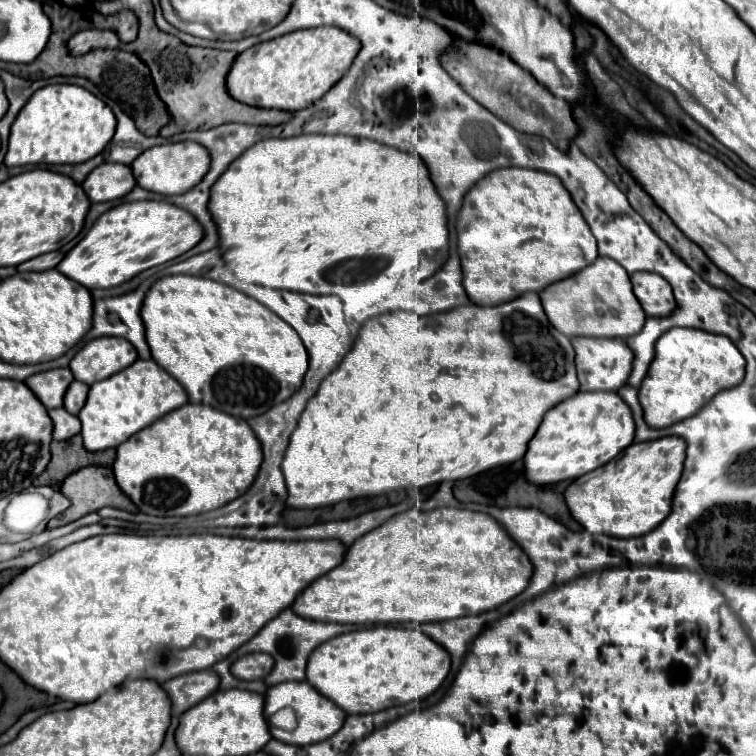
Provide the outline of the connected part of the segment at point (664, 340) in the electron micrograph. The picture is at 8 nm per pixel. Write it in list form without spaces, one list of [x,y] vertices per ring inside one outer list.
[[[671,328],[655,344],[655,358],[639,388],[645,422],[651,428],[673,426],[697,414],[719,390],[737,386],[745,376],[745,358],[727,336],[695,328]]]

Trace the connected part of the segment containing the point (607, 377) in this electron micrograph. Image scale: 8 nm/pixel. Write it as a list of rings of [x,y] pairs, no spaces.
[[[573,338],[573,348],[575,348],[575,364],[577,364],[577,376],[581,382],[581,392],[587,390],[603,390],[603,392],[615,392],[619,390],[629,374],[631,374],[631,362],[633,362],[633,352],[625,344],[625,340],[615,338],[615,340],[603,340],[603,338]]]

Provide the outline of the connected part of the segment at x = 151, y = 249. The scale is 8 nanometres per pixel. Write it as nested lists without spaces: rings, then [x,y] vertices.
[[[155,200],[125,202],[101,214],[85,238],[63,256],[63,260],[57,264],[57,270],[87,290],[113,288],[151,266],[181,256],[193,248],[201,236],[201,226],[197,226],[195,218],[191,218],[191,214],[179,206]]]

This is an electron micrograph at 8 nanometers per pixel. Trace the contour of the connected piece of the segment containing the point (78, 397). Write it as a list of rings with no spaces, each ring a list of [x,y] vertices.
[[[71,382],[67,394],[65,394],[65,404],[63,408],[69,412],[69,414],[79,414],[79,410],[85,406],[85,400],[87,400],[87,392],[89,392],[89,386],[83,384],[83,382]]]

